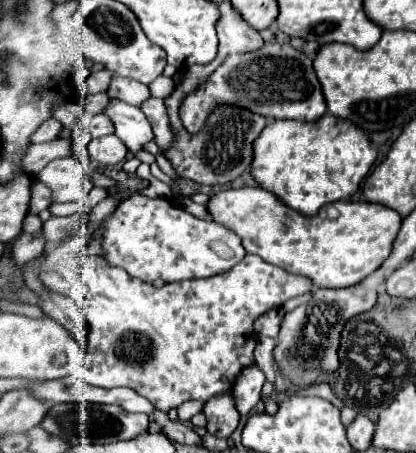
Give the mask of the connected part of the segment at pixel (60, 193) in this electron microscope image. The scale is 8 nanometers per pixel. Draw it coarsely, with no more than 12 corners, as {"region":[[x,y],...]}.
{"region":[[72,157],[50,161],[38,179],[54,203],[72,201],[86,167]]}

